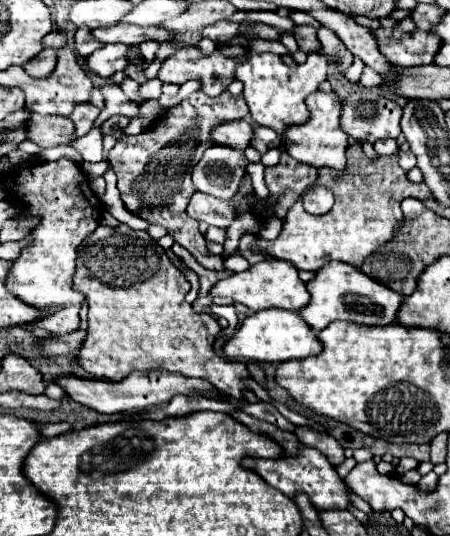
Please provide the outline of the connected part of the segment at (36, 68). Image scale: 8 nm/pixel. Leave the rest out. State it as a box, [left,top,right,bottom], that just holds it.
[23,49,57,77]

